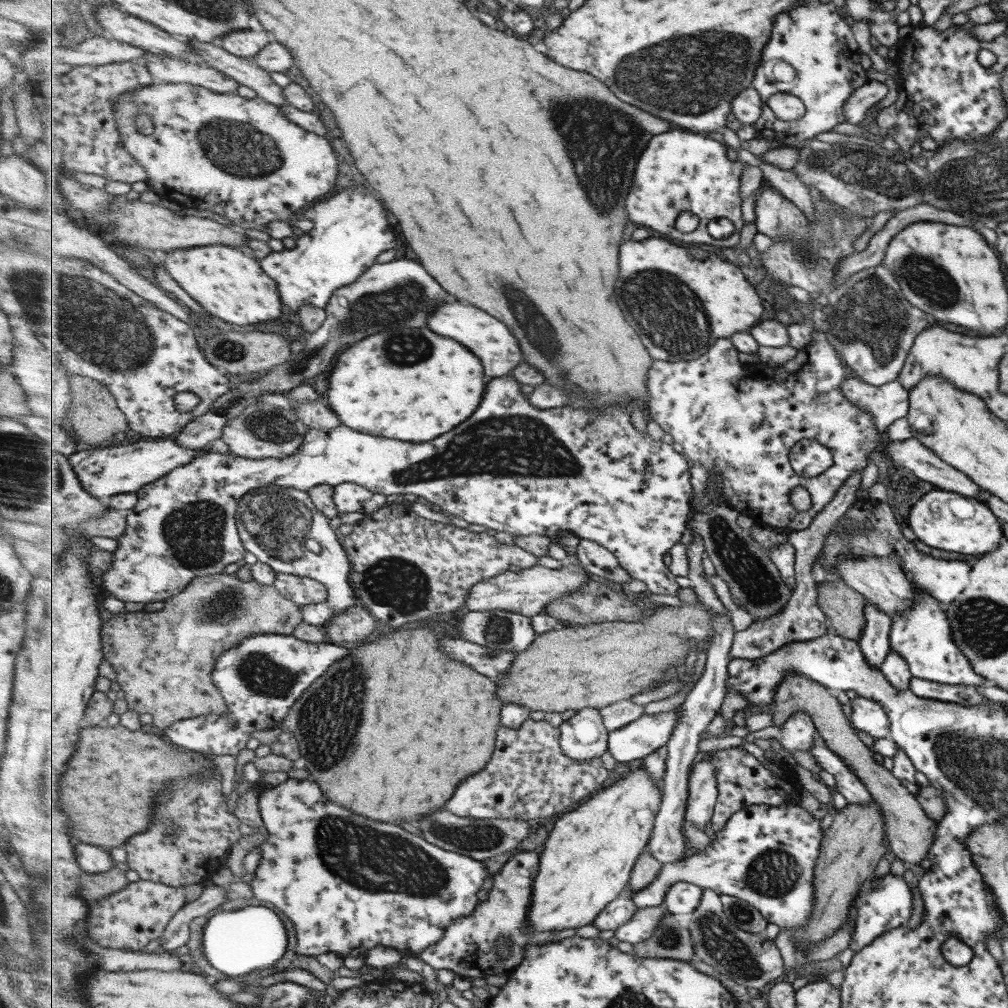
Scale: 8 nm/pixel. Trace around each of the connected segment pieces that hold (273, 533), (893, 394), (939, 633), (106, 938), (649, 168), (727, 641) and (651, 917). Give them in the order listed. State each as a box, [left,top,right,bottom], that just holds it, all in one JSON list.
[[237,484,360,627],[841,377,910,433],[890,588,982,686],[89,879,187,951],[630,128,746,248],[648,536,737,864],[617,905,670,946]]

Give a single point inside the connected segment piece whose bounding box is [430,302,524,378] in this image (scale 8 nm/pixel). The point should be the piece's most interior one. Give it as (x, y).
(490, 338)

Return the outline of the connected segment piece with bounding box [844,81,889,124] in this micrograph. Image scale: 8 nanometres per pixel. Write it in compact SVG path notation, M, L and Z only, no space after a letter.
M869 81L862 85L862 88L854 92L844 107L846 122L860 123L868 109L875 103L882 101L888 91L888 86L882 82Z

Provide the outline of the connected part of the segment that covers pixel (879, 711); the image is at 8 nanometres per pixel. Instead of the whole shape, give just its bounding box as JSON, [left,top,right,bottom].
[851,696,890,740]

